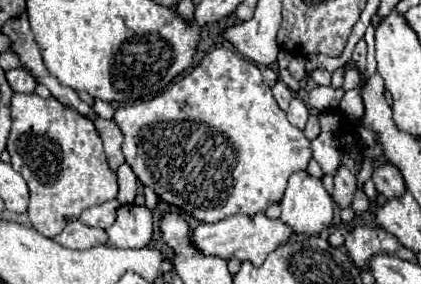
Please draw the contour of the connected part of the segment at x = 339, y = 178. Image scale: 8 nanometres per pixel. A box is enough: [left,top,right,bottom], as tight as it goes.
[333,165,357,207]

